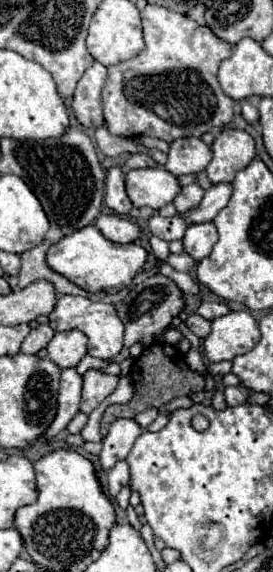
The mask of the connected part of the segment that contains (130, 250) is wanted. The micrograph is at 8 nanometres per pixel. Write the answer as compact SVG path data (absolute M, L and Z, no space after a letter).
M96 225L82 227L80 231L62 237L58 243L50 245L46 253L46 263L52 271L64 275L68 281L90 293L100 293L100 291L118 293L120 289L130 285L134 275L142 269L144 261L146 261L146 251L140 245L136 243L120 245L108 241L104 235L100 235Z

